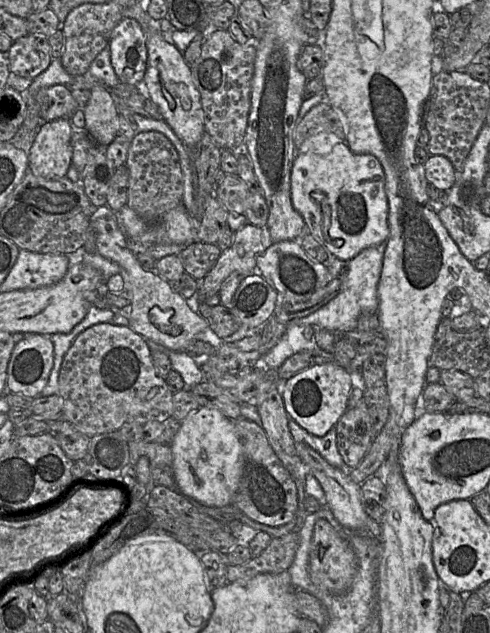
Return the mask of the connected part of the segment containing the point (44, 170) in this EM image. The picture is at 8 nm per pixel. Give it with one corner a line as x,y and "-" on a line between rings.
70,118
43,122
28,153
28,170
43,178
66,176
72,164
72,134

